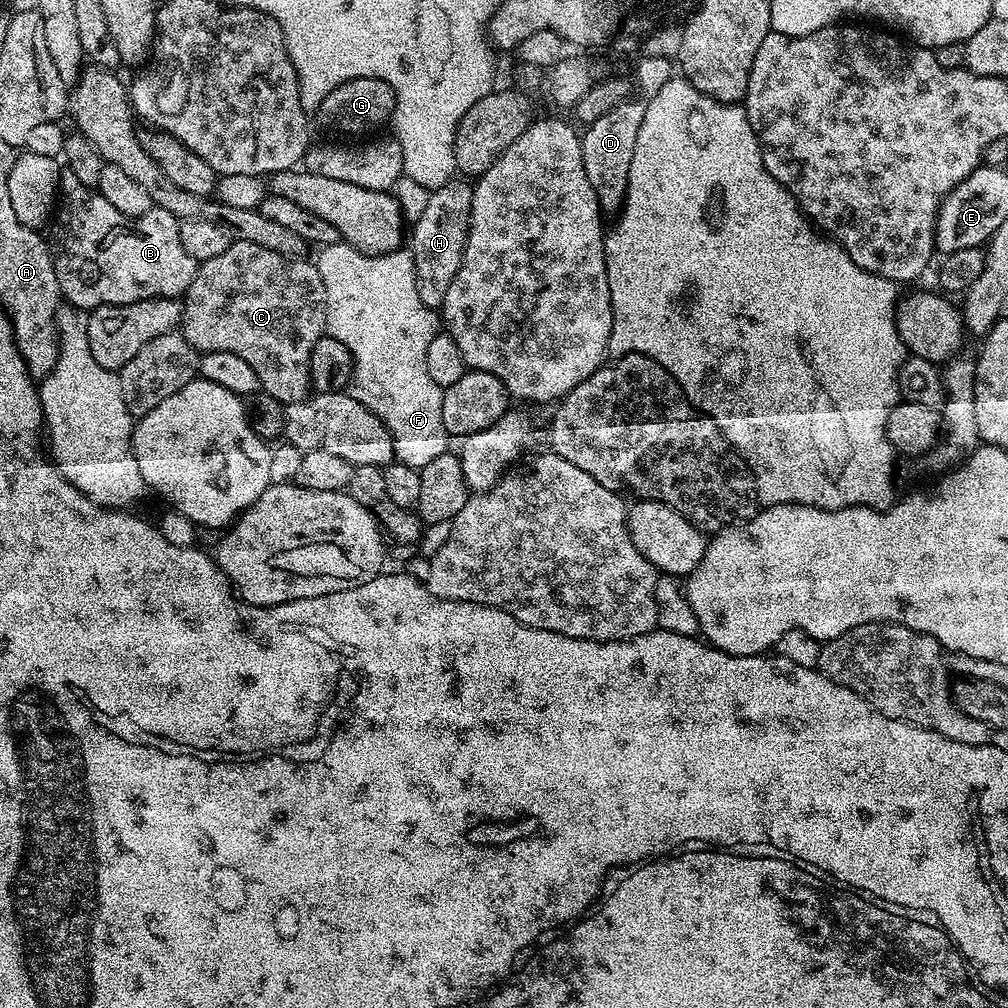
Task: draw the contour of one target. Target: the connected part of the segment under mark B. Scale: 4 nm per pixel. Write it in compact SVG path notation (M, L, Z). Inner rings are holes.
M67 166L60 169L59 191L54 219L50 224L50 247L61 297L71 307L91 310L107 304L129 304L158 298L174 300L188 291L190 282L194 282L198 262L186 254L180 241L180 220L174 214L155 206L141 216L122 214L114 210L114 206L110 206L99 191L82 186Z

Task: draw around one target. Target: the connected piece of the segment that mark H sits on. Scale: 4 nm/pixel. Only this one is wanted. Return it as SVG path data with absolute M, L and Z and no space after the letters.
M463 179L449 180L446 186L435 189L429 195L426 210L415 217L416 225L413 228L411 225L410 251L420 285L420 297L427 308L436 310L443 305L446 290L450 290L450 282L454 282L458 266L462 266L462 254L468 237L468 219L472 209L472 189L473 185Z

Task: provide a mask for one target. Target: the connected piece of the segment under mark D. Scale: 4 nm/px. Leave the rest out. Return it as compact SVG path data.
M629 98L615 105L608 113L596 118L593 124L583 129L580 145L582 162L586 166L586 178L594 186L594 194L600 203L601 213L619 213L624 207L628 179L630 178L630 161L634 159L634 142L638 142L638 130L642 130L642 118L645 101Z

